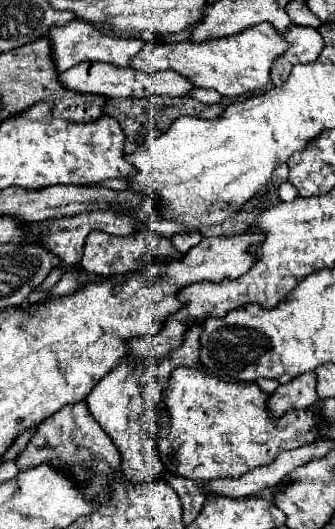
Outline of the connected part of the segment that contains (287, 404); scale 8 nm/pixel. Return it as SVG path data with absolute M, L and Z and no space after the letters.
M310 371L310 373L302 373L302 375L294 377L286 385L280 385L268 397L266 409L274 417L280 417L282 413L288 413L288 411L294 411L294 409L308 409L316 401L318 401L316 375Z

